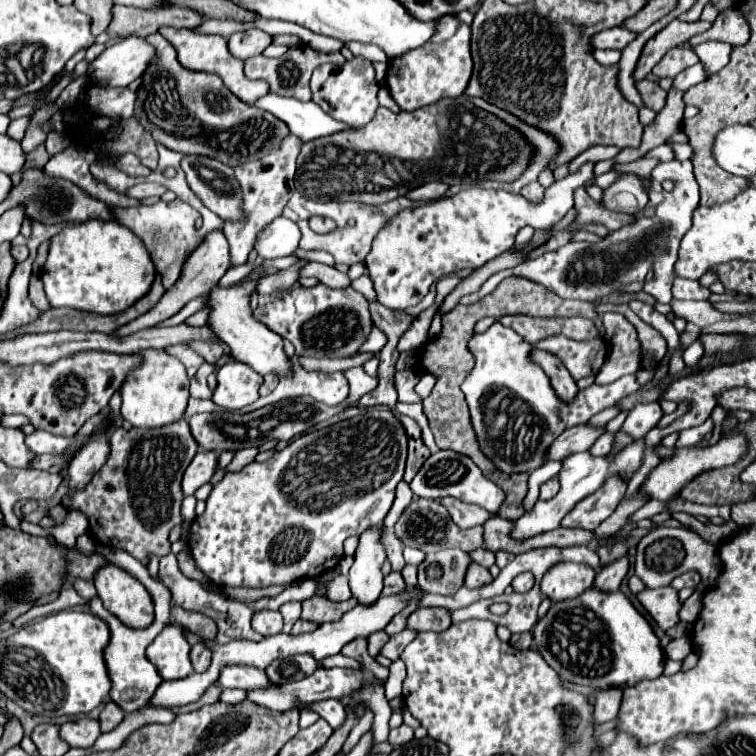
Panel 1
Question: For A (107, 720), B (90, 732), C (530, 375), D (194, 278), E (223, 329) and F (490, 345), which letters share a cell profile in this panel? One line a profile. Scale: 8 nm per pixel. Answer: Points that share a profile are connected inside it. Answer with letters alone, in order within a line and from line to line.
A
B
C F
D
E

